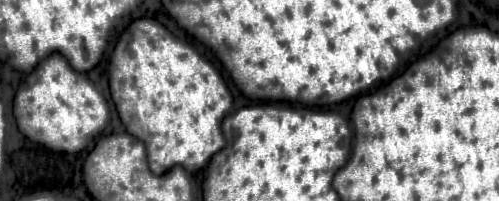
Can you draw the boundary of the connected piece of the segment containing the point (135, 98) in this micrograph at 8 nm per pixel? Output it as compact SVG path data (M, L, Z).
M154 19L134 21L118 39L108 63L110 93L120 119L146 145L150 171L164 175L174 165L198 173L226 145L222 119L232 109L232 95L214 65Z

